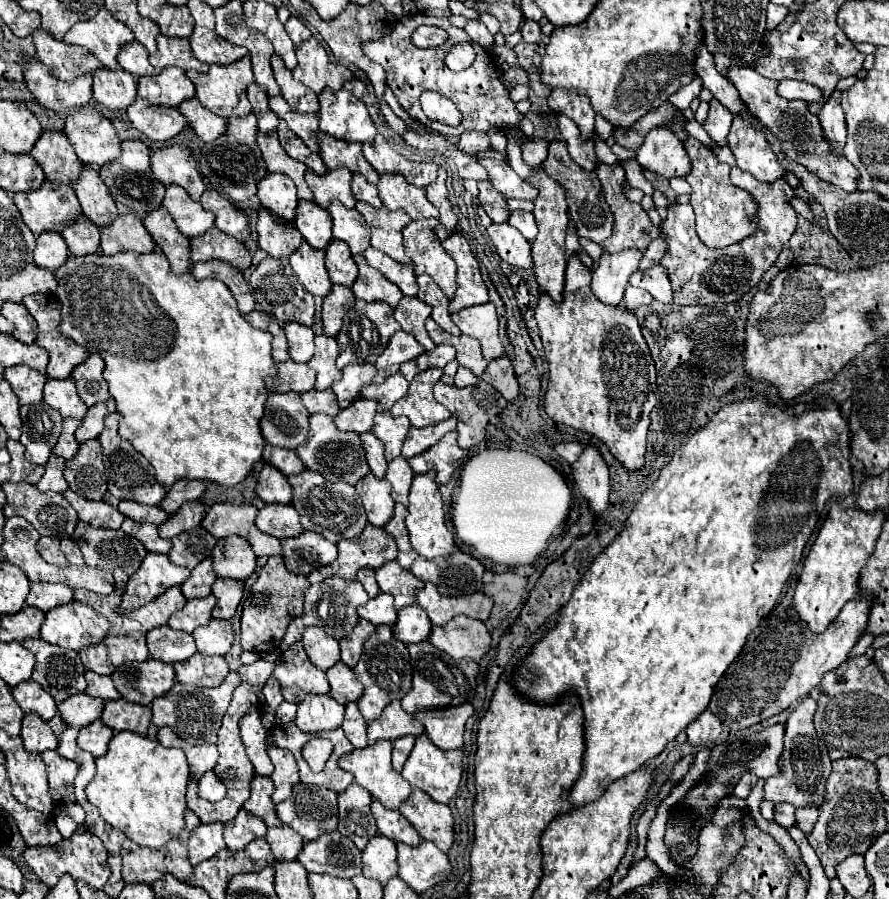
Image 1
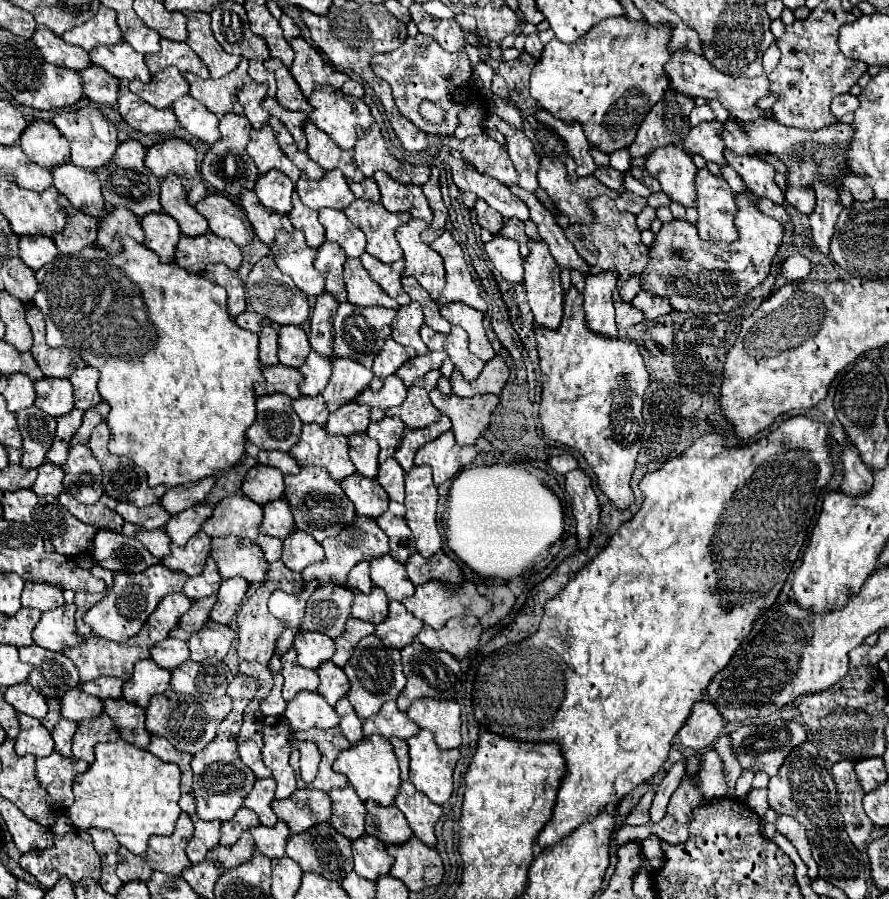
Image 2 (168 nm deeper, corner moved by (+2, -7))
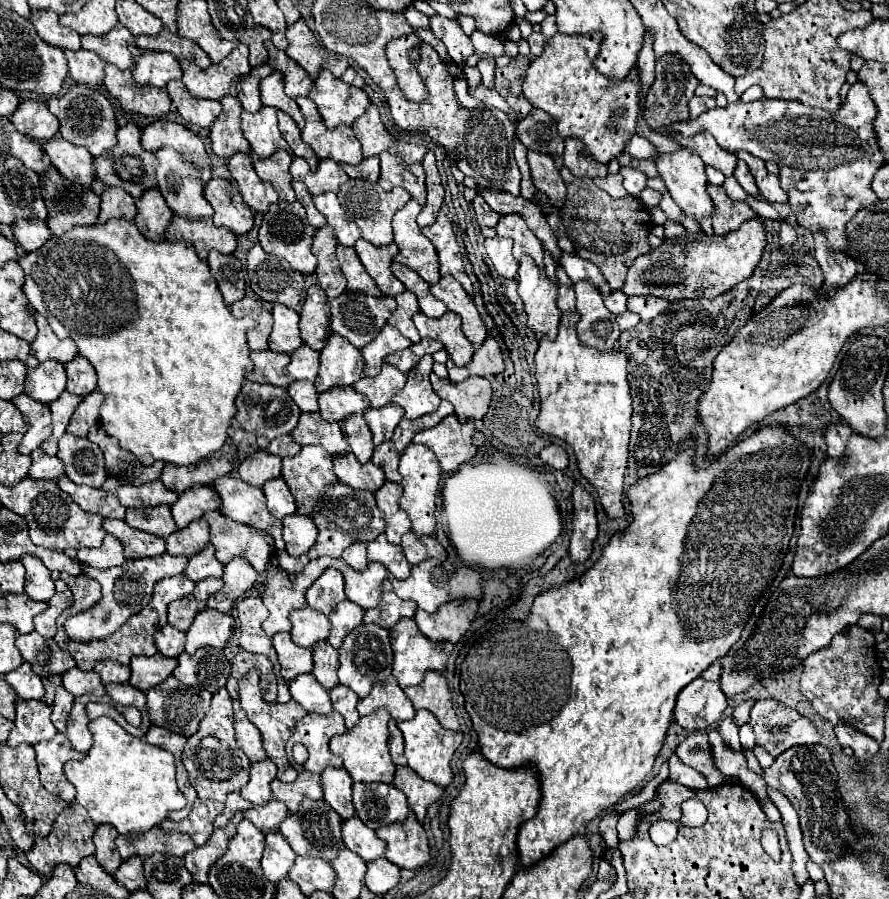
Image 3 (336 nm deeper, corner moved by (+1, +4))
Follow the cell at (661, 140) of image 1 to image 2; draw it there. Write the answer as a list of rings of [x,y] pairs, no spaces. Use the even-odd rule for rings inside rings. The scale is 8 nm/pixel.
[[[677,146],[657,148],[651,152],[651,156],[647,156],[645,168],[653,178],[659,180],[663,194],[667,194],[673,202],[681,204],[683,208],[697,206],[697,166],[687,152]]]

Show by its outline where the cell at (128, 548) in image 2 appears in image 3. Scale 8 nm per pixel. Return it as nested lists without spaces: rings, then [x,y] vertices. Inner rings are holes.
[[[104,519],[102,527],[106,529],[106,533],[114,535],[122,543],[126,559],[154,557],[154,555],[162,555],[166,551],[166,541],[162,537],[154,537],[150,533],[132,529],[120,519]]]

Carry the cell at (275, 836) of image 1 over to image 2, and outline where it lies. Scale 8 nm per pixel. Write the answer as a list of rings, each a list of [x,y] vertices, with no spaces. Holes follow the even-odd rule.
[[[279,820],[271,828],[267,828],[267,826],[251,828],[251,836],[255,840],[257,850],[261,850],[267,858],[275,858],[275,856],[285,856],[285,844],[291,834],[289,834],[287,824],[283,820]]]

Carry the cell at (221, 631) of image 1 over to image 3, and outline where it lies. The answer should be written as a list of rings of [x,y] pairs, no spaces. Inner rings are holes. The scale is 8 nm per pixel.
[[[204,609],[196,615],[194,623],[186,631],[186,653],[194,653],[200,647],[220,647],[228,643],[234,631],[234,619],[216,609]]]

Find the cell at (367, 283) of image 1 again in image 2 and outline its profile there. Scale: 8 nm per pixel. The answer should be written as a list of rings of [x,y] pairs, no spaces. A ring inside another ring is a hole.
[[[347,258],[343,266],[343,278],[347,284],[347,302],[355,306],[383,306],[397,310],[399,304],[391,300],[389,296],[383,296],[383,290],[379,284],[367,276],[367,270],[361,268],[359,258]]]

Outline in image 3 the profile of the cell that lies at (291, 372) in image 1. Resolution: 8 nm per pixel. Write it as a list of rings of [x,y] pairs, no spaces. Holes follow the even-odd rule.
[[[256,351],[250,353],[250,357],[254,361],[254,371],[246,379],[254,383],[270,383],[280,387],[288,387],[292,383],[292,379],[284,373],[290,355],[274,353],[274,351]]]

